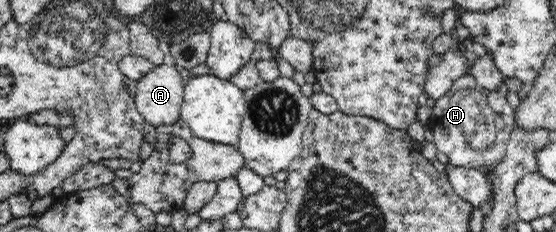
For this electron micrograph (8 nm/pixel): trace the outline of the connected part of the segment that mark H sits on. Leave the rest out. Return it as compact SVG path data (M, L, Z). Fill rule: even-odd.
M468 74L448 94L435 102L428 126L434 133L435 148L448 156L447 166L492 170L504 158L509 136L516 125L516 109L508 101L506 80L496 89L482 88ZM477 89L478 93L468 92Z

